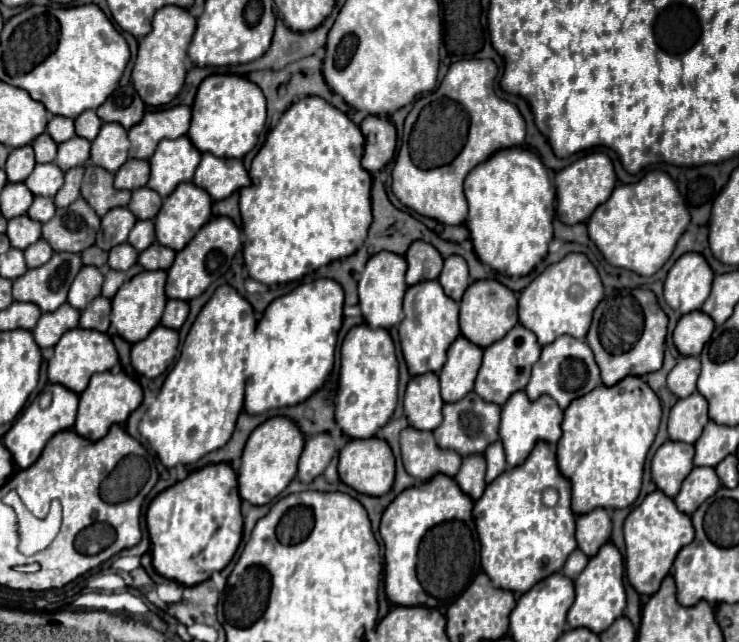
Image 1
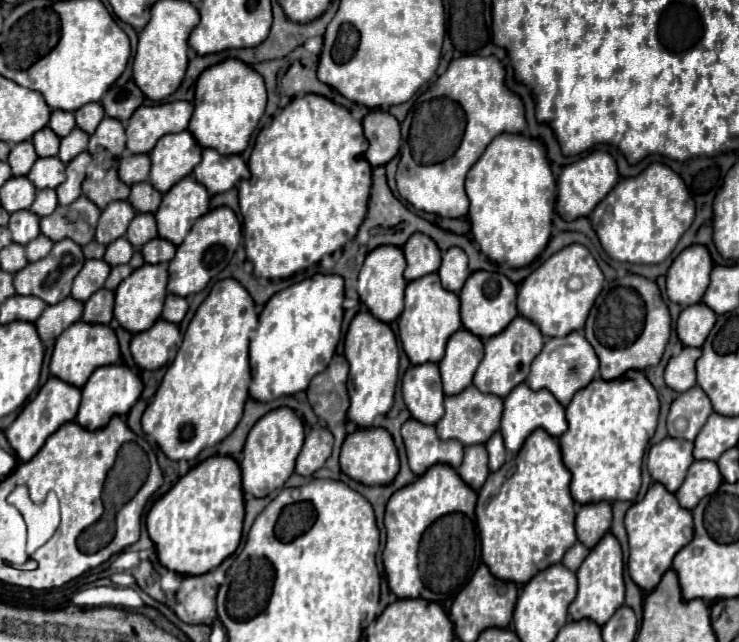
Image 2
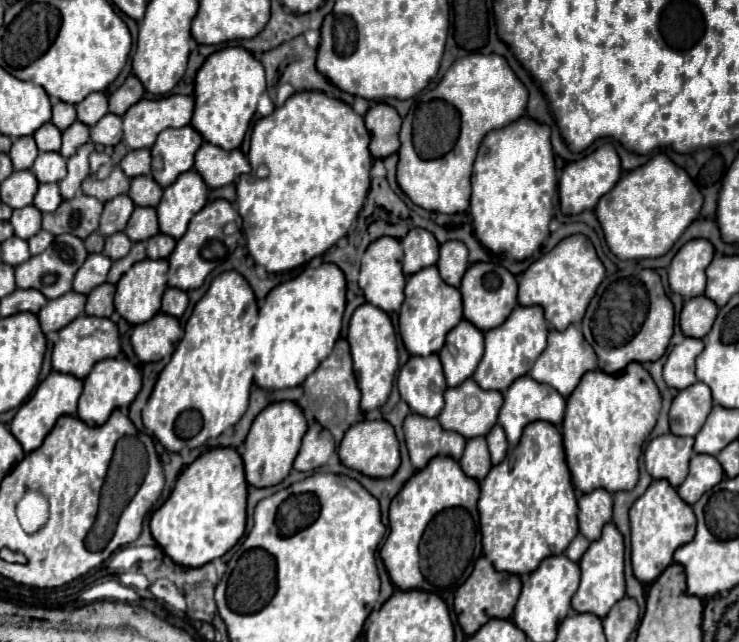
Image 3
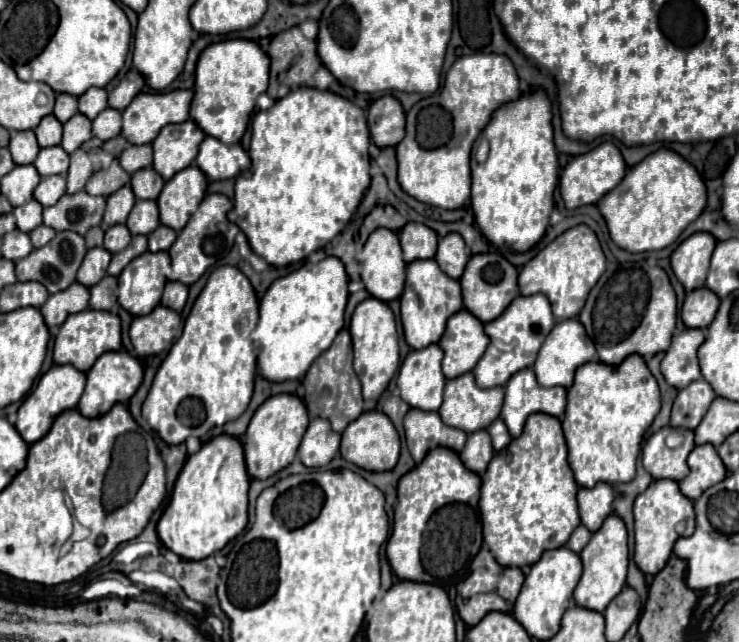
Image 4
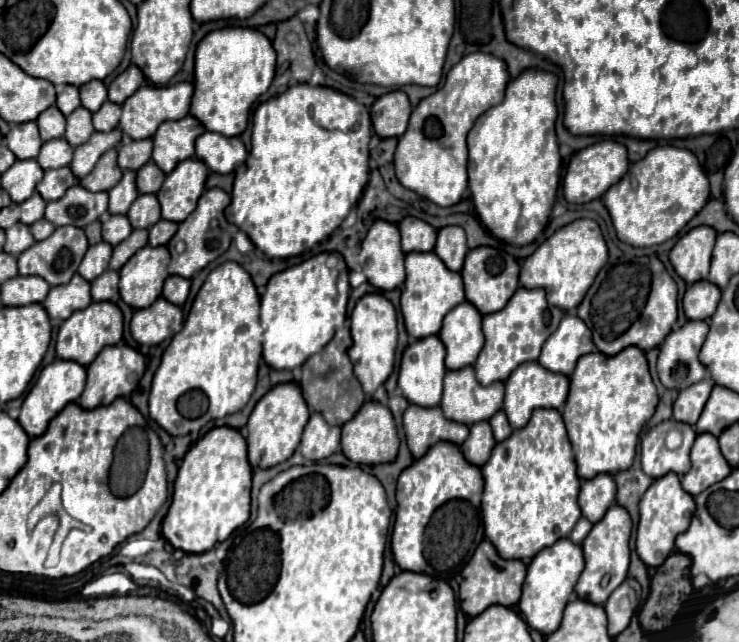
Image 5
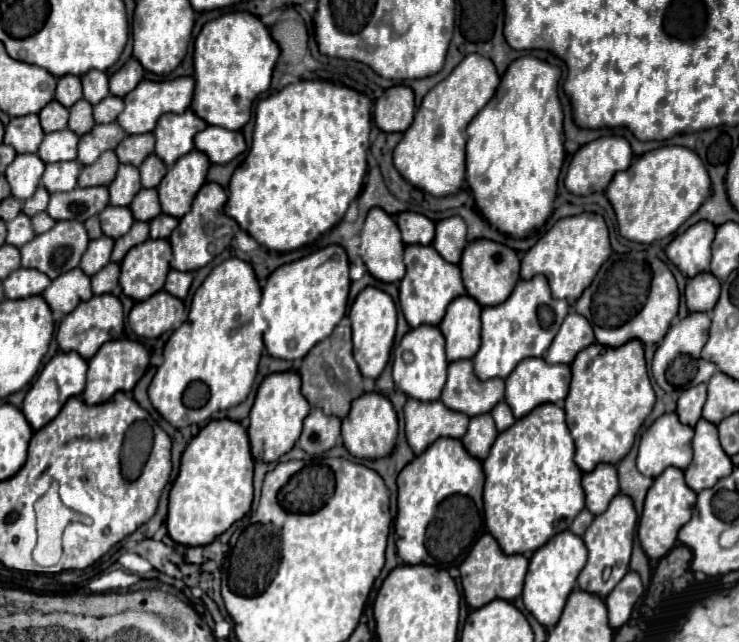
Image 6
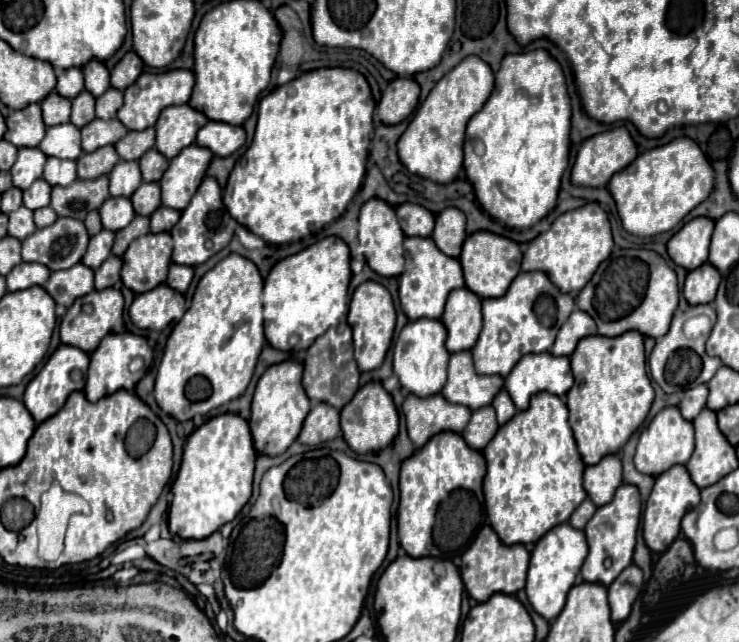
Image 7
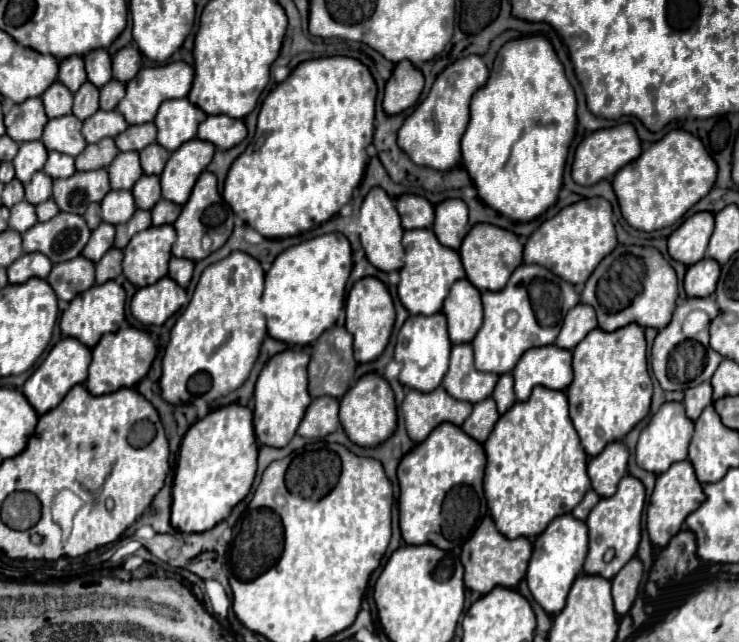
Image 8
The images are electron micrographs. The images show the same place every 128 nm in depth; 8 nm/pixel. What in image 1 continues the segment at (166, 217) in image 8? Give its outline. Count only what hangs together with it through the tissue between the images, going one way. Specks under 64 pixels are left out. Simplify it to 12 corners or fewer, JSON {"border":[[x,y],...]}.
{"border":[[154,242],[140,252],[144,270],[168,270],[176,252]]}

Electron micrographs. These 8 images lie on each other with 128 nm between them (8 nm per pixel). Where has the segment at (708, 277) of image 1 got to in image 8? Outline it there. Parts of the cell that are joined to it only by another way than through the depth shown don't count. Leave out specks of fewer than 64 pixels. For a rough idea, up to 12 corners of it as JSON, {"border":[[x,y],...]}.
{"border":[[698,212],[668,238],[668,254],[692,266],[706,256],[714,216]]}

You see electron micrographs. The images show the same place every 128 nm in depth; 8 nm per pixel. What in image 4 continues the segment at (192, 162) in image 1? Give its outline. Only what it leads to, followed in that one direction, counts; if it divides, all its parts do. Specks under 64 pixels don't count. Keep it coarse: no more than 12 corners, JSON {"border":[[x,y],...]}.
{"border":[[168,124],[152,142],[154,170],[164,178],[196,160],[204,132]]}

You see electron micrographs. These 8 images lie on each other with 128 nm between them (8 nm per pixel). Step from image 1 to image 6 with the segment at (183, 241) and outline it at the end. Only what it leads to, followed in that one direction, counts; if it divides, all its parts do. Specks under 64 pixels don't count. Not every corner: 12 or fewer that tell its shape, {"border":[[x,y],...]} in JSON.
{"border":[[192,150],[158,186],[162,212],[182,218],[210,162]]}

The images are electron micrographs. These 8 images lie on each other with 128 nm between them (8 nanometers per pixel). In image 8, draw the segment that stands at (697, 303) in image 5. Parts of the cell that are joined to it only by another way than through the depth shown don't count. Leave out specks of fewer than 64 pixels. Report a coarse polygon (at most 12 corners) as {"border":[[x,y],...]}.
{"border":[[704,258],[688,268],[684,290],[690,298],[712,296],[720,264]]}

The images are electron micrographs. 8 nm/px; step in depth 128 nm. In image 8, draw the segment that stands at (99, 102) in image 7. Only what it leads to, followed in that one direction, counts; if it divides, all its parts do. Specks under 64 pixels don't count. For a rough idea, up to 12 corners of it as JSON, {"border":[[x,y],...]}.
{"border":[[110,80],[100,88],[100,110],[114,110],[124,84]]}

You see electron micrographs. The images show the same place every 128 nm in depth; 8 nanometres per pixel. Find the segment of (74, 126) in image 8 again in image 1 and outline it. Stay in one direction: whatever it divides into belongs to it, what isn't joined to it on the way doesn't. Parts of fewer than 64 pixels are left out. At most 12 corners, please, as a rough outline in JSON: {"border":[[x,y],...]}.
{"border":[[36,164],[24,184],[34,196],[54,198],[64,184],[56,164]]}

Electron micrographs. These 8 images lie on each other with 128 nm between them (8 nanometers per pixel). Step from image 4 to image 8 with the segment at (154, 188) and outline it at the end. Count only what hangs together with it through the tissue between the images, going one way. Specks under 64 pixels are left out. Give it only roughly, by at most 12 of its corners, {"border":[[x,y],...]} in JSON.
{"border":[[150,144],[140,152],[144,174],[160,176],[168,150]]}

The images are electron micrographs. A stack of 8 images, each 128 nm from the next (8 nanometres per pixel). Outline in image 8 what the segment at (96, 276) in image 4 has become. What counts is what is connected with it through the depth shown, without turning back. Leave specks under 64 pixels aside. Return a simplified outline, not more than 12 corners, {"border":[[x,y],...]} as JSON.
{"border":[[102,222],[82,256],[98,262],[114,244],[114,226]]}

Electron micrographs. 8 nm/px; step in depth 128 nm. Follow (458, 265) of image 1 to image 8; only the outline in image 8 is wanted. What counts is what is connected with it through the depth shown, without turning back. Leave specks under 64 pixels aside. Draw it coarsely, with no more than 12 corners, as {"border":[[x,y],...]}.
{"border":[[462,200],[436,206],[434,234],[458,250],[468,232],[468,208]]}

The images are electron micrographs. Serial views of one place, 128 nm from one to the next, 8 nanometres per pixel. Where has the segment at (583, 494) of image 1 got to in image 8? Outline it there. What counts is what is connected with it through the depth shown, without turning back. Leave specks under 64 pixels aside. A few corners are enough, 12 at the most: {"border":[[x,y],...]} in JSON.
{"border":[[592,330],[566,388],[588,456],[648,412],[644,330]]}

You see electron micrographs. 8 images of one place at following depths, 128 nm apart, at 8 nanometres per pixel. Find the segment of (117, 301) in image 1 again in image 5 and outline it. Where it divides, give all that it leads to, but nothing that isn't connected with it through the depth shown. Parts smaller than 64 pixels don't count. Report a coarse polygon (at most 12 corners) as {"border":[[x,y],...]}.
{"border":[[140,248],[120,270],[120,296],[134,310],[162,296],[170,254]]}

